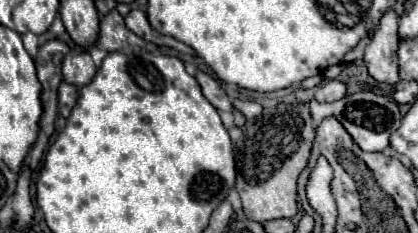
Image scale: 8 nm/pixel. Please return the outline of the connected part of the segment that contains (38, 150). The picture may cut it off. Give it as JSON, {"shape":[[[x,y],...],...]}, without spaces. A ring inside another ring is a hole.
{"shape":[[[61,40],[45,42],[35,60],[39,82],[43,84],[43,122],[40,122],[40,131],[37,142],[34,144],[30,156],[29,167],[32,172],[37,170],[44,157],[48,141],[53,133],[53,124],[57,116],[57,88],[61,84],[61,62],[69,48]]]}

